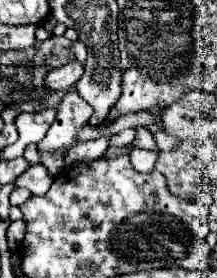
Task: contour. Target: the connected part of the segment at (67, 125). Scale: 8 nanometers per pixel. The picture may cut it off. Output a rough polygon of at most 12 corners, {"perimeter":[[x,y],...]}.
{"perimeter":[[65,92],[39,150],[73,148],[91,106]]}

